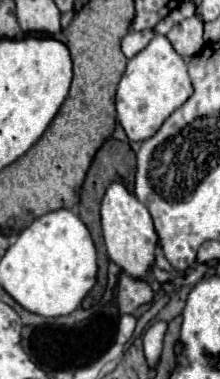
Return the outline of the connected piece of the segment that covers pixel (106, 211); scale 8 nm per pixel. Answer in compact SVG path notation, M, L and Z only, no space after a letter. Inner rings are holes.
M112 182L100 202L100 216L102 235L110 260L124 268L128 274L134 274L134 278L146 278L148 268L154 264L154 250L158 240L148 208L136 198L136 194L128 192L124 184Z

